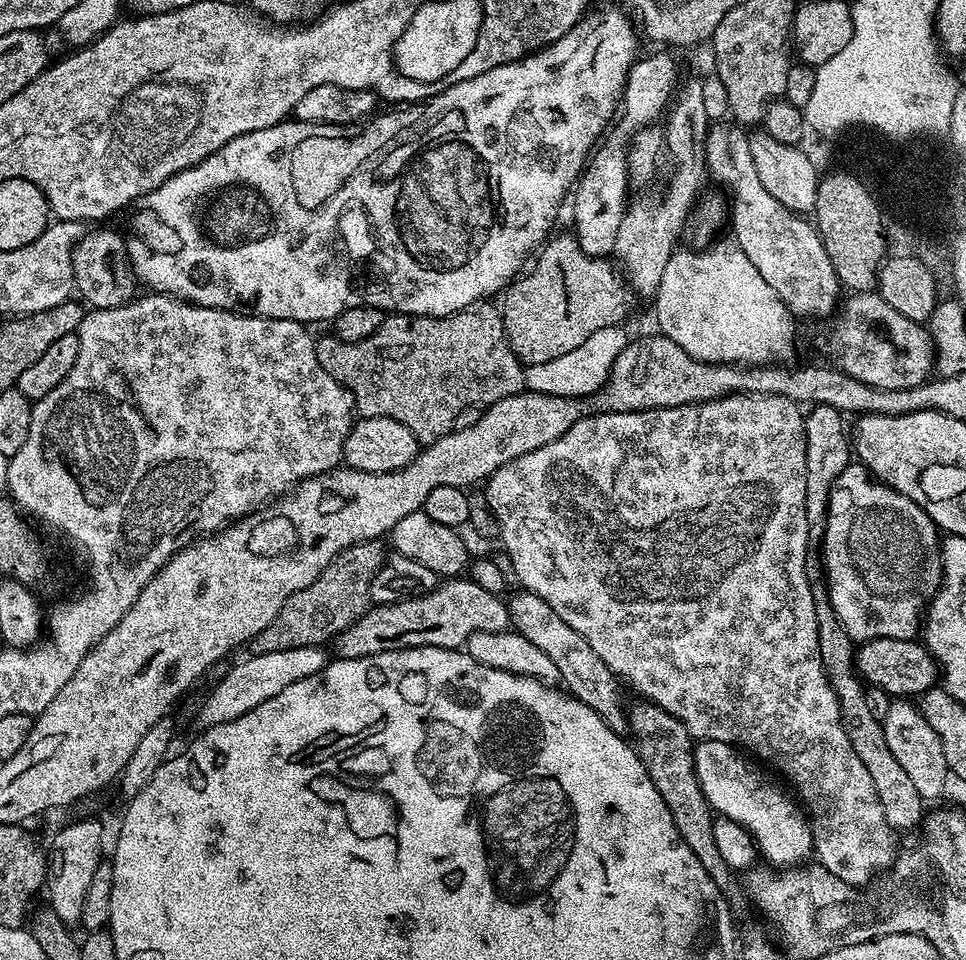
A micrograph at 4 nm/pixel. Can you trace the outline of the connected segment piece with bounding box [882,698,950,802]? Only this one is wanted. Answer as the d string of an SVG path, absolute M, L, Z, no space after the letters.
M893 699L890 710L886 710L886 718L882 721L886 734L886 746L890 746L890 754L894 754L898 766L906 770L918 794L926 802L941 799L944 796L946 778L950 775L946 754L942 754L942 741L930 727L930 722L922 718L919 707L911 699Z

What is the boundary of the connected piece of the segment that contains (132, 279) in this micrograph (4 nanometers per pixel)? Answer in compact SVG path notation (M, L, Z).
M108 226L97 227L100 228L97 232L89 231L81 236L72 250L72 265L76 275L75 291L89 309L117 308L130 303L137 295L138 281L132 270L132 257L128 255L129 241L104 227Z

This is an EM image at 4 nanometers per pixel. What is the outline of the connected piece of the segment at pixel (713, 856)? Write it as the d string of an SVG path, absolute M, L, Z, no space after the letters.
M636 703L640 704L634 705L633 708L631 705L627 709L628 732L634 741L640 761L646 766L646 774L650 774L654 790L662 794L662 802L666 802L666 810L670 810L670 818L674 818L674 826L682 842L690 846L694 858L702 862L706 874L710 875L711 881L718 886L725 899L734 900L738 894L741 895L742 886L737 879L735 882L733 869L726 866L722 854L718 851L718 845L714 842L712 833L714 813L706 802L706 794L702 794L702 786L694 770L693 738L686 730L686 726L682 726L682 722L674 718L674 714L662 710L657 704Z

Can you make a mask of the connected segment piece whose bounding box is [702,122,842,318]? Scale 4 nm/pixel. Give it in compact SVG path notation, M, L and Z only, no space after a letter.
M732 122L713 123L708 129L708 137L702 141L702 151L707 175L711 179L713 176L725 188L725 190L723 189L725 193L732 192L732 200L730 196L730 228L732 224L733 234L731 233L731 235L734 237L734 242L743 250L746 258L750 258L750 262L754 262L758 274L762 274L762 278L766 278L770 290L774 290L774 294L778 294L778 298L782 298L782 302L791 310L793 317L801 318L800 316L820 316L822 314L828 316L835 313L838 301L841 299L842 285L822 246L820 233L811 223L807 224L804 221L807 219L803 215L782 206L782 202L778 202L778 198L774 198L774 194L770 194L770 190L766 190L766 186L762 186L762 182L758 182L758 170L754 170L754 158L750 158L750 146L745 129Z

